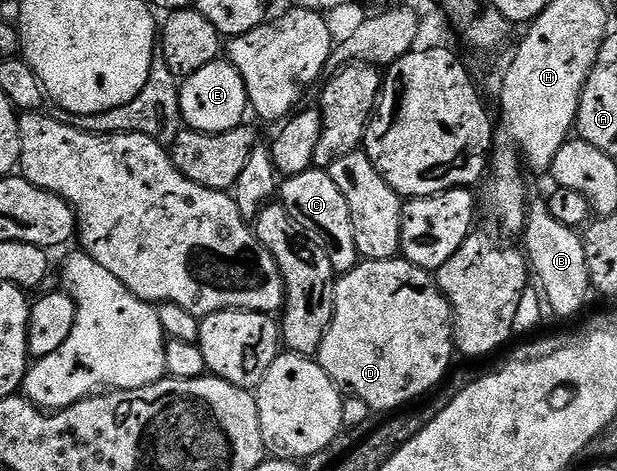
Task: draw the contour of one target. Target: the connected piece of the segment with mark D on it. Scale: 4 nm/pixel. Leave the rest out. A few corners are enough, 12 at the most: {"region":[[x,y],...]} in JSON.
{"region":[[397,256],[337,277],[318,361],[374,412],[431,395],[452,309]]}

